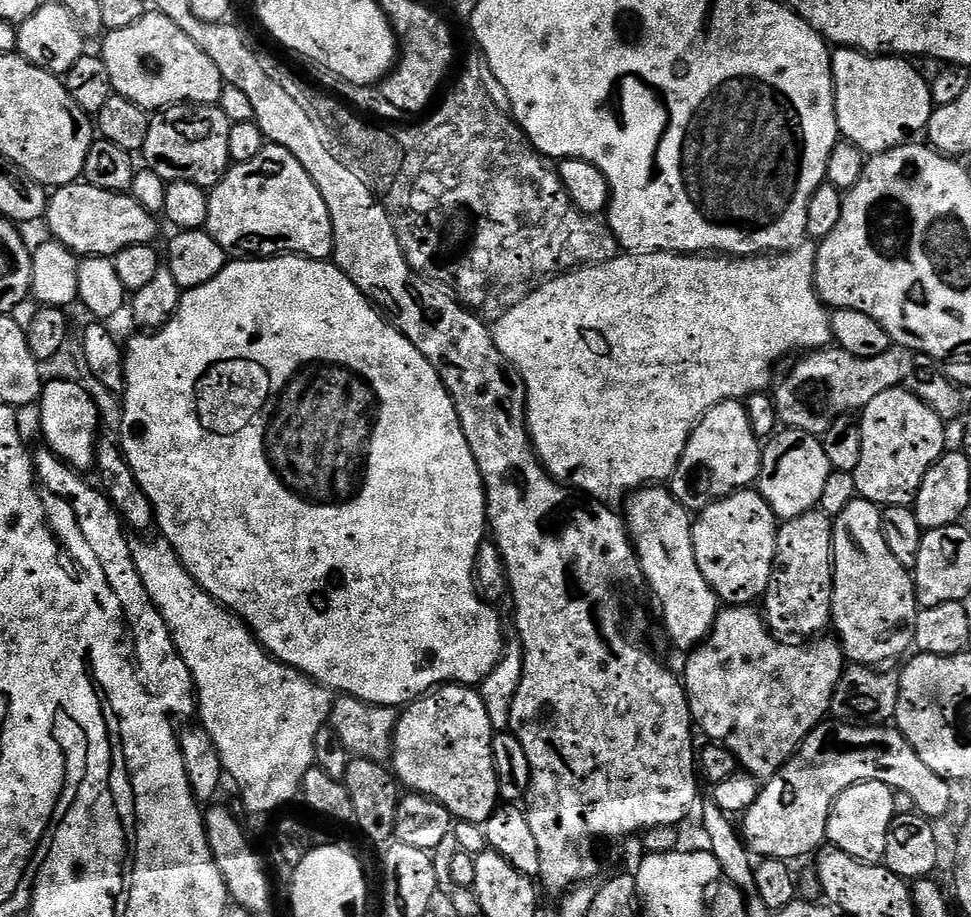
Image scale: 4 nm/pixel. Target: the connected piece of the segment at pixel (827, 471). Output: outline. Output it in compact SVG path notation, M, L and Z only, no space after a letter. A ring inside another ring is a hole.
M784 428L763 445L758 491L762 498L766 498L770 510L774 510L777 521L793 520L819 505L826 480L833 471L821 437L797 428Z

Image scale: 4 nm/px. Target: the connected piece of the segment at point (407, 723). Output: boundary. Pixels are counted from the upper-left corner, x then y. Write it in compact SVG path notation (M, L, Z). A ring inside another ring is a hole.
M446 684L413 700L399 713L396 733L392 739L391 771L405 789L431 796L457 821L468 821L484 826L498 807L500 791L492 757L494 729L490 714L484 705L483 695L475 687Z

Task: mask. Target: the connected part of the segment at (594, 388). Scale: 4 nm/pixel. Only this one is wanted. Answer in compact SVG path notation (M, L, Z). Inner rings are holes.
M805 242L789 252L739 258L723 254L675 252L621 254L605 264L585 266L552 277L501 316L495 321L492 337L498 350L502 350L524 380L524 388L528 391L528 432L532 436L532 447L548 473L596 502L623 501L626 494L635 492L637 488L671 481L690 434L710 409L727 400L743 401L753 393L763 393L767 384L773 383L772 367L776 360L782 359L787 352L823 350L833 343L829 309L816 294L816 250L815 243Z

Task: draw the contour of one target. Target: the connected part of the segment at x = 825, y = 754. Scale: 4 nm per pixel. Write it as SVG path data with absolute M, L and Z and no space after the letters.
M822 722L802 741L795 756L791 756L782 766L782 770L778 770L778 774L761 787L754 806L750 806L747 812L743 813L744 844L753 857L796 862L799 856L808 856L812 851L815 853L825 843L828 834L828 819L834 801L847 788L861 784L864 780L882 782L896 792L910 794L910 798L914 798L916 812L919 815L935 818L946 814L946 810L950 810L949 781L934 774L934 770L930 770L926 762L918 758L914 746L910 746L910 742L902 735L899 728L843 722L828 723Z

